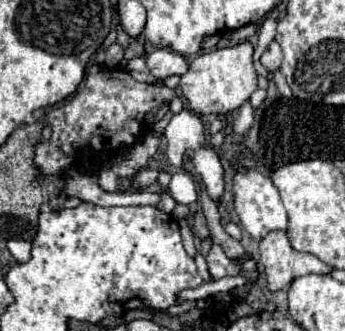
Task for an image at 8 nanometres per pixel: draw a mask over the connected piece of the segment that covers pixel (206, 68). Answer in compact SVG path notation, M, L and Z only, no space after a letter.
M245 40L237 46L197 56L189 64L189 70L181 76L179 88L195 114L229 114L239 110L239 106L247 102L249 96L257 90L257 72L253 68L251 42Z

